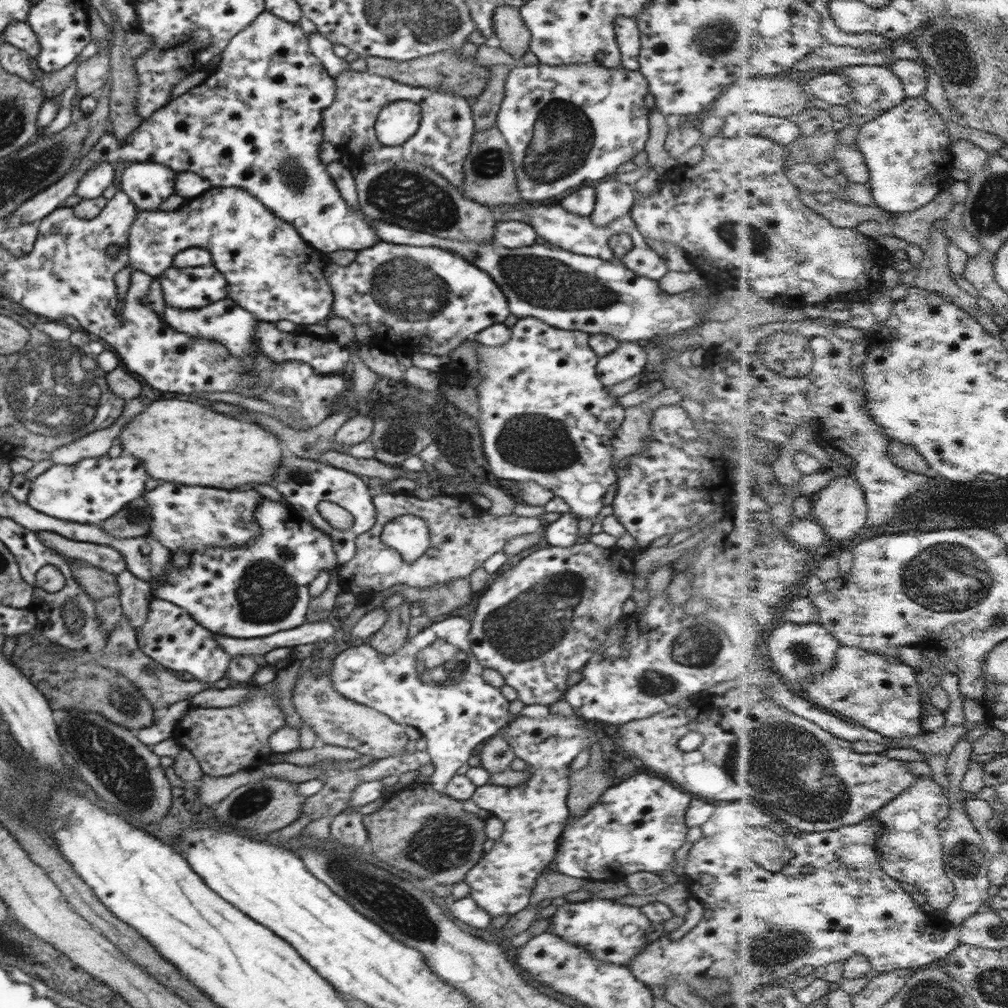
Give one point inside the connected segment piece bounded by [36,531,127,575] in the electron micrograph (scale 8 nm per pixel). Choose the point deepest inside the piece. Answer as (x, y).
(110, 560)

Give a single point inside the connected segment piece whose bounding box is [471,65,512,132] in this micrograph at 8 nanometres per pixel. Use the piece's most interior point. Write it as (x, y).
(484, 109)

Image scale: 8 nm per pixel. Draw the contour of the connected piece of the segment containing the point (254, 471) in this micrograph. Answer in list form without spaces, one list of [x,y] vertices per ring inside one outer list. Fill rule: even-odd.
[[[158,400],[152,402],[142,414],[138,414],[130,424],[122,429],[116,442],[122,445],[126,456],[136,456],[152,478],[161,482],[176,482],[176,484],[190,484],[190,486],[212,486],[212,488],[226,488],[232,490],[234,486],[246,484],[270,484],[276,468],[282,460],[282,450],[278,440],[268,434],[258,424],[240,422],[230,416],[218,414],[194,402],[182,400]]]

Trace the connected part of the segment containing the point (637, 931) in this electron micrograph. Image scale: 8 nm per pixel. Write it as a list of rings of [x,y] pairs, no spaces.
[[[587,899],[577,903],[566,903],[557,908],[549,918],[546,931],[562,936],[571,944],[577,944],[596,960],[626,965],[649,945],[647,930],[650,920],[640,907],[624,905],[613,900]]]

